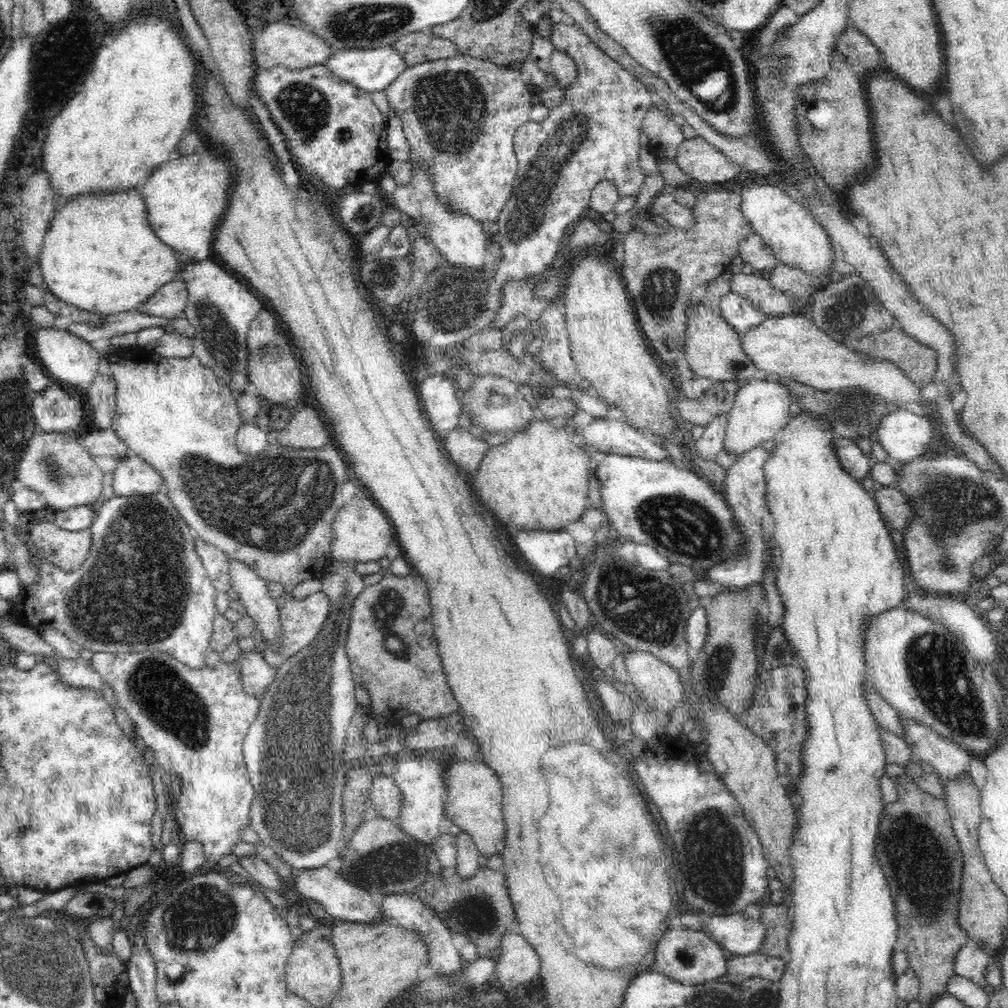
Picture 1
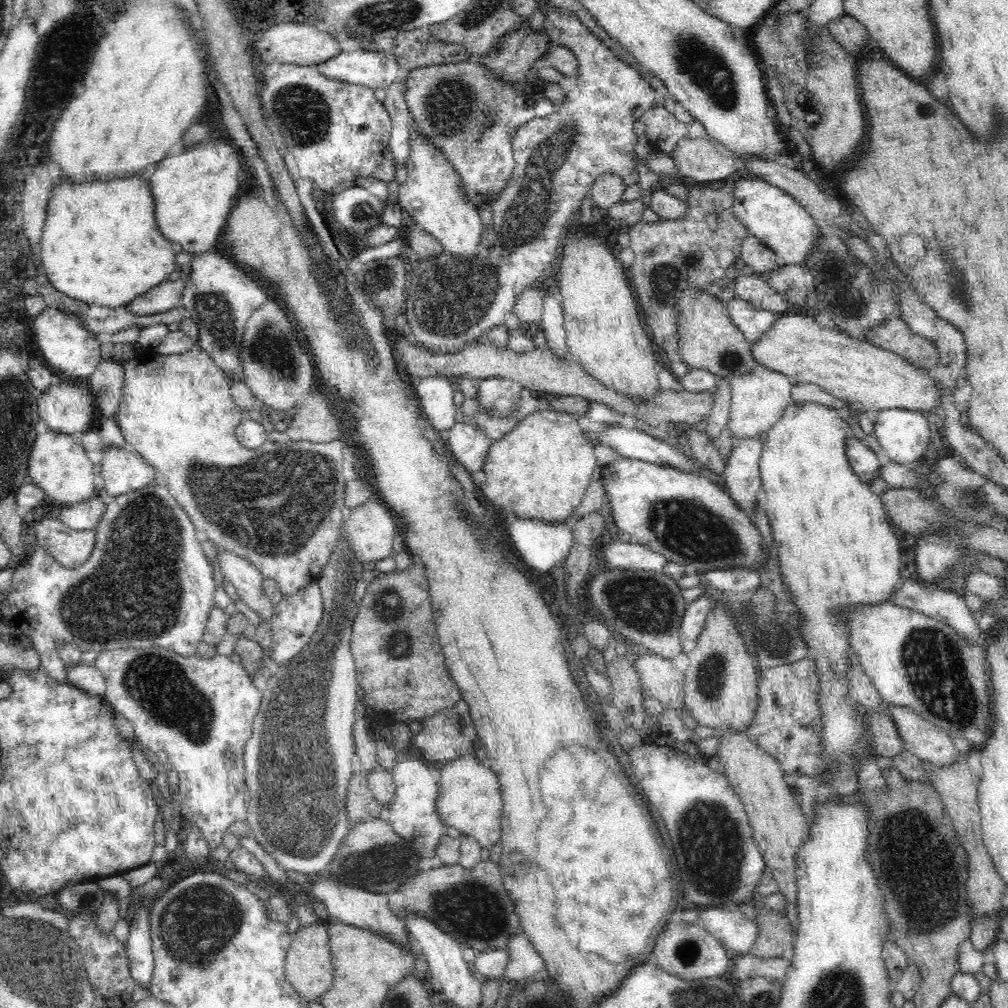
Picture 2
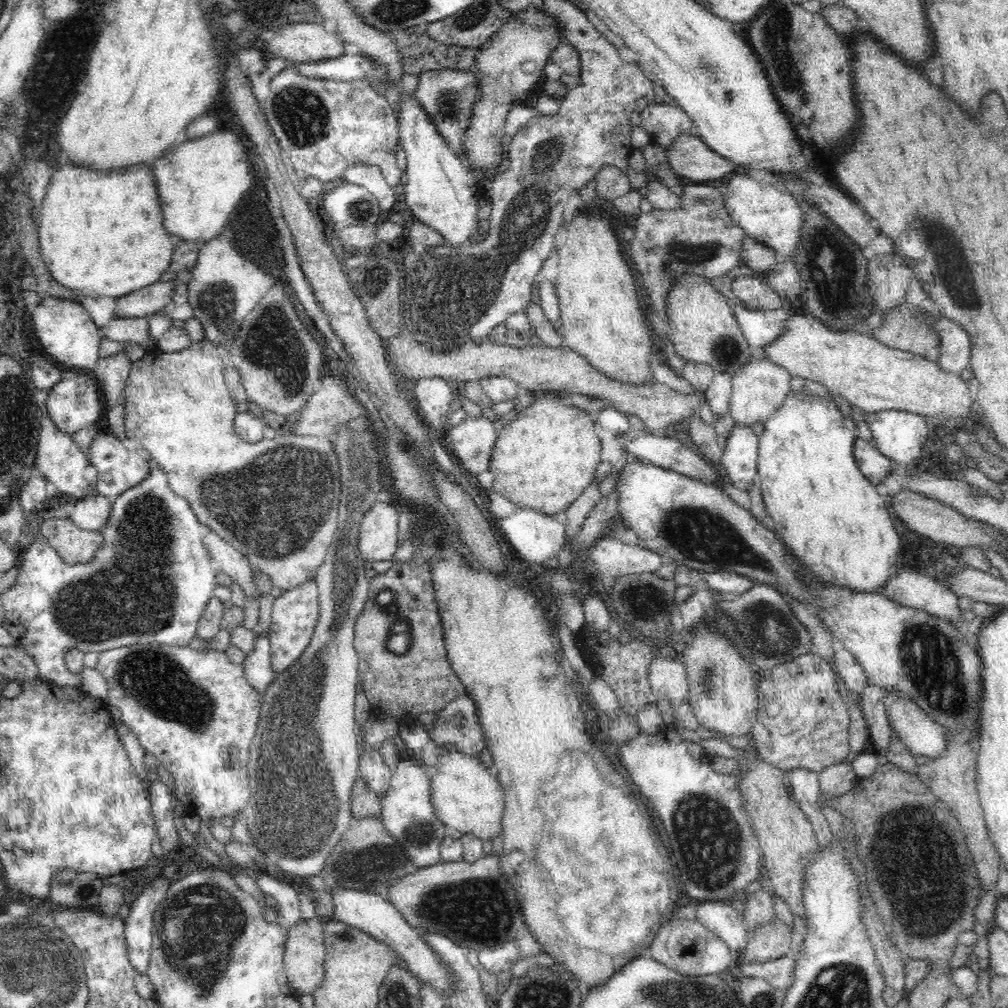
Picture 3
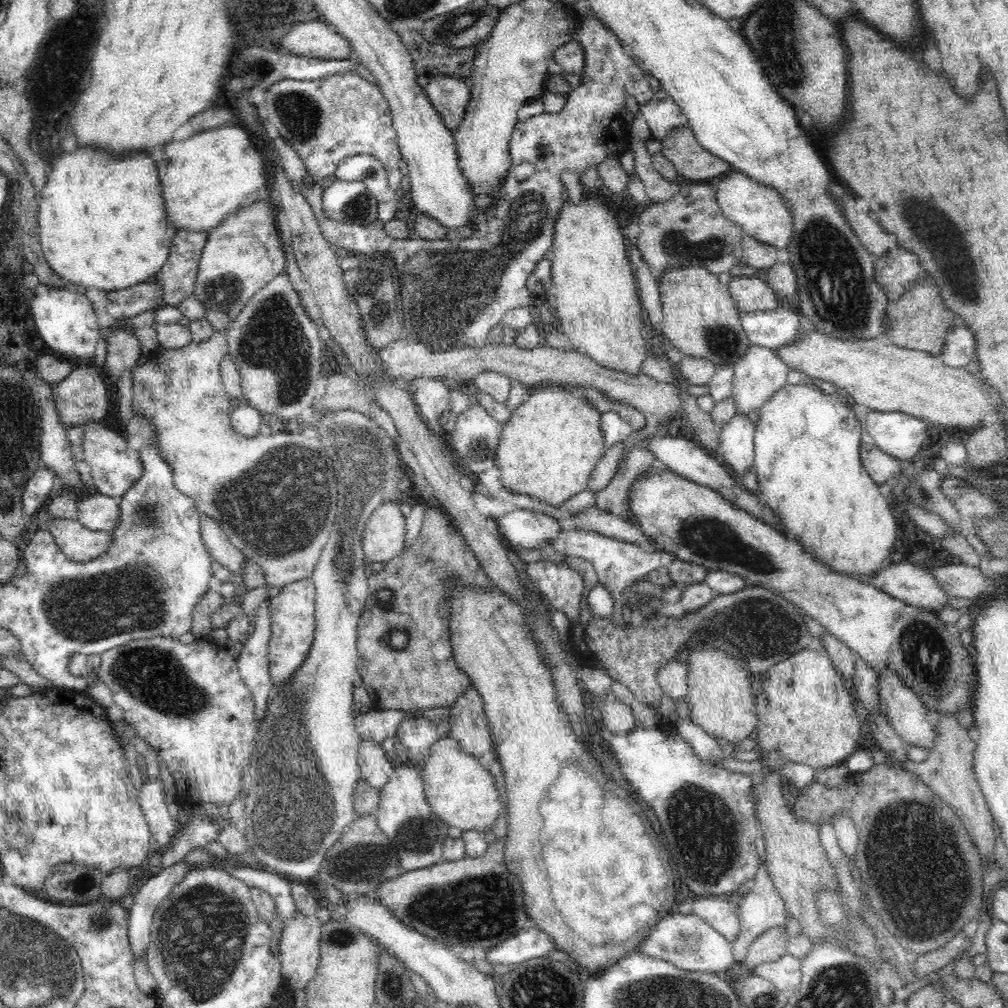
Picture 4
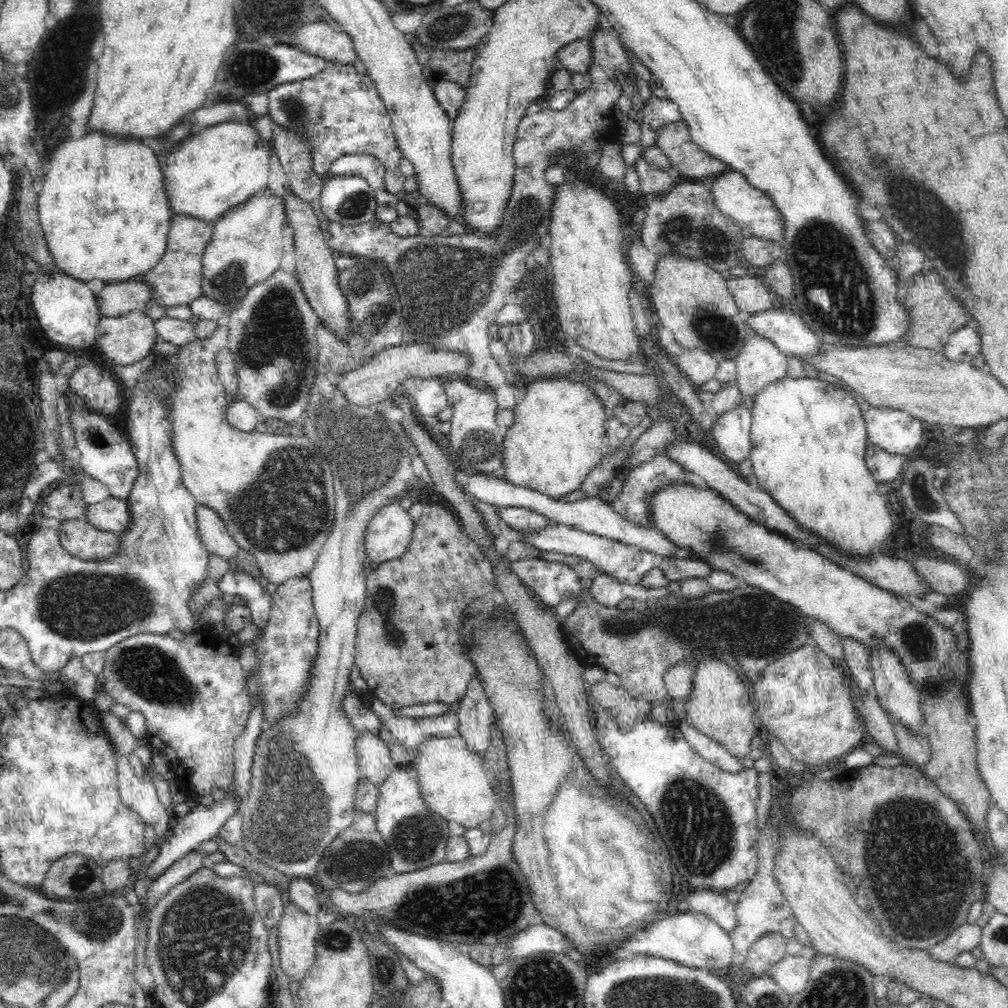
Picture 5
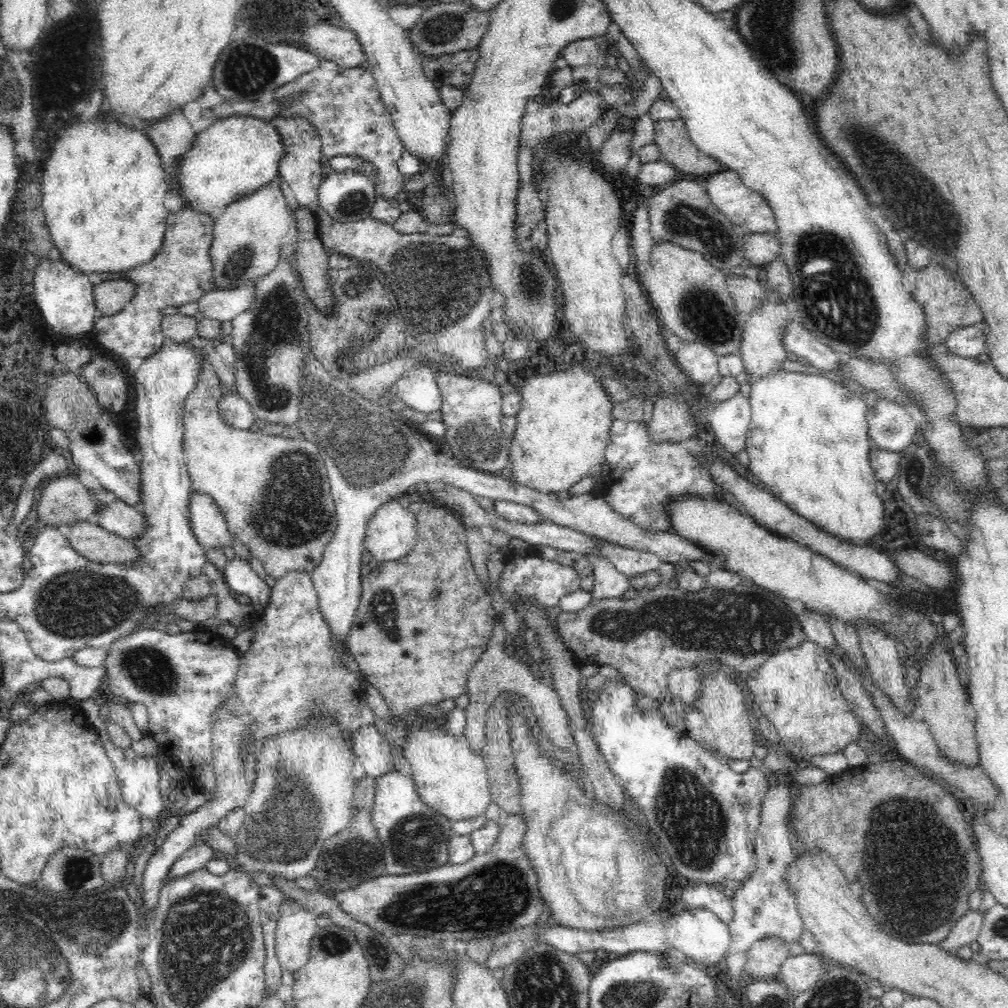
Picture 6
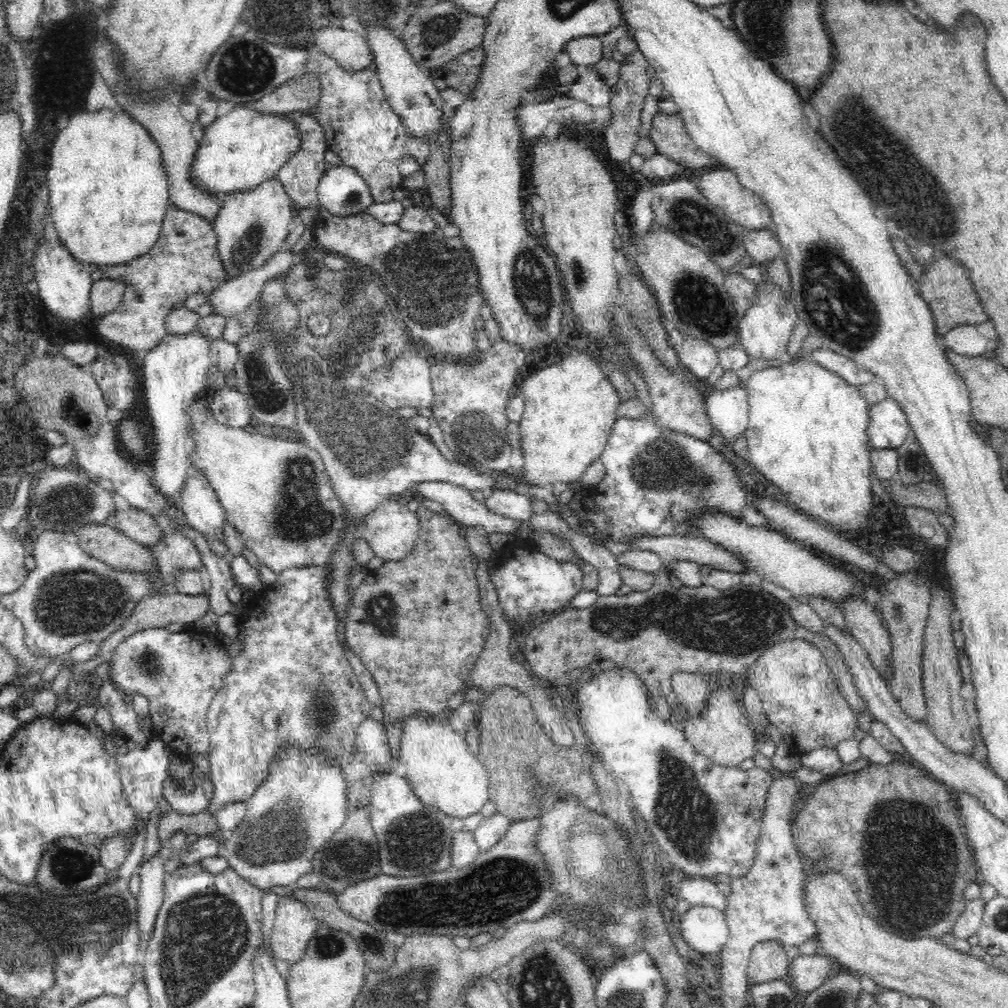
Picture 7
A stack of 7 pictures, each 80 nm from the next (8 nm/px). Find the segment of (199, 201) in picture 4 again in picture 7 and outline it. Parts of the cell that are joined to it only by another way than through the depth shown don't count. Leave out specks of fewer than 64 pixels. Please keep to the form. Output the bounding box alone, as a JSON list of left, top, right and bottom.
[191,104,300,198]

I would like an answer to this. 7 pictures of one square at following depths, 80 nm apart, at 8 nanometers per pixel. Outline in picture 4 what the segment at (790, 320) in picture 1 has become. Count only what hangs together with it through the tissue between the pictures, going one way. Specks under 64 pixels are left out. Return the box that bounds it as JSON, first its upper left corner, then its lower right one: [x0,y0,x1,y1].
[775,324,1002,428]

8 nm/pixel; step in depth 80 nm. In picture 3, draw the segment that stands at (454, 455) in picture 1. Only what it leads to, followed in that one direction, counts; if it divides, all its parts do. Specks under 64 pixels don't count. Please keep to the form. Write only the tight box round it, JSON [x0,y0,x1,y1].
[447,416,496,474]

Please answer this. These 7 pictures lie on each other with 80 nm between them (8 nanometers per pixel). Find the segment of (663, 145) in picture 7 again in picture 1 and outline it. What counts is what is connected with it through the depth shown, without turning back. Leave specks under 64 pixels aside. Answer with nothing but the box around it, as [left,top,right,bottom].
[677,136,742,184]

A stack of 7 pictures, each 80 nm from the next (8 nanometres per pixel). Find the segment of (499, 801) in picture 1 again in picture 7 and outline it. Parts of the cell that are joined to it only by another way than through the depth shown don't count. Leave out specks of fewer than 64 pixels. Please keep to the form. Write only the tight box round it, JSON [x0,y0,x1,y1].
[400,715,489,823]

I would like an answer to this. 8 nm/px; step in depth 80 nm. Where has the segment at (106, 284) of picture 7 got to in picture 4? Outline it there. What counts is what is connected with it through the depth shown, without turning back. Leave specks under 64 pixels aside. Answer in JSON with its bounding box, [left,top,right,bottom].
[107,280,164,319]

